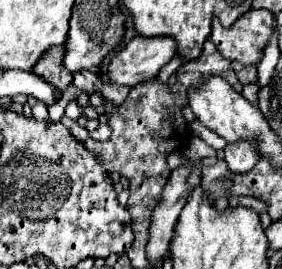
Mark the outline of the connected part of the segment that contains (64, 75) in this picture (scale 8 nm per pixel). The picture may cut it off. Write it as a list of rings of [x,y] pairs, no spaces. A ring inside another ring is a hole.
[[[59,46],[59,48],[49,48],[41,60],[37,60],[33,72],[43,76],[47,82],[51,82],[55,88],[59,90],[67,90],[67,86],[71,84],[73,80],[73,74],[69,70],[63,68],[63,52],[65,52],[65,46]]]

